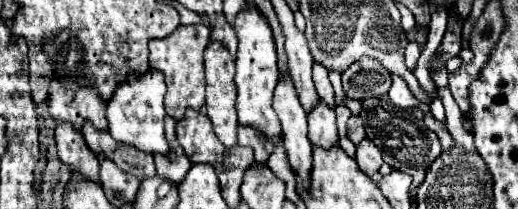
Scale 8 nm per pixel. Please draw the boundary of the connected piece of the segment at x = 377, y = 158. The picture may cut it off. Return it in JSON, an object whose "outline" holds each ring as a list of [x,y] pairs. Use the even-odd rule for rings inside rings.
{"outline":[[[362,140],[358,146],[356,146],[356,162],[360,166],[360,170],[366,174],[366,176],[374,176],[378,172],[378,168],[382,166],[382,154],[380,150],[372,144],[372,140]]]}

